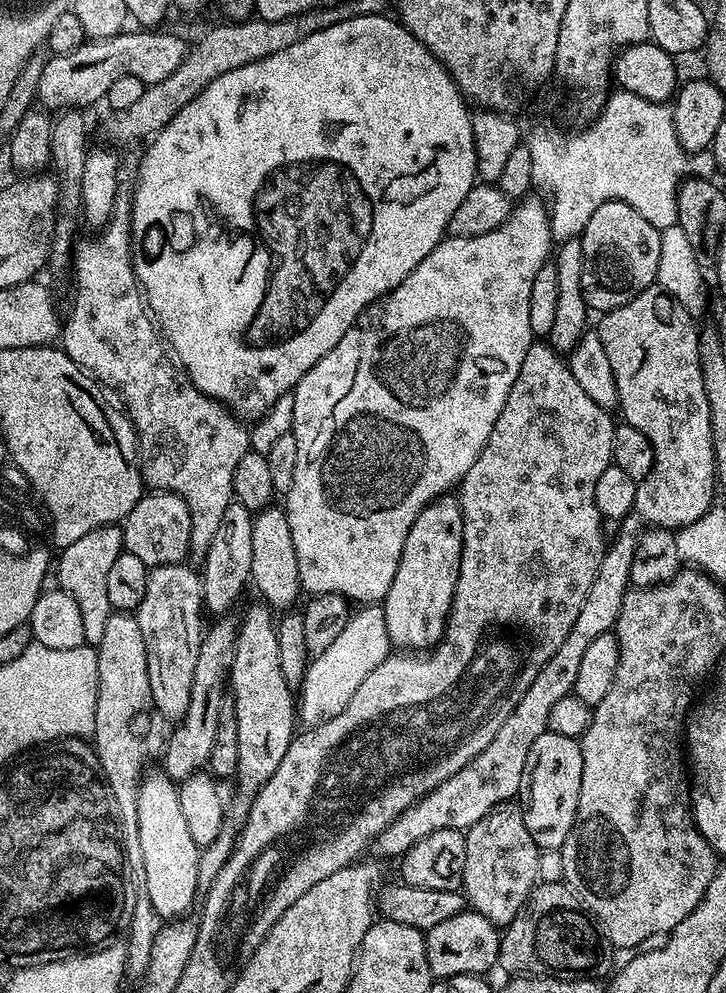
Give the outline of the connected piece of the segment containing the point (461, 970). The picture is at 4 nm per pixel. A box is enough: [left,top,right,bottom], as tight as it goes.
[424,910,501,977]

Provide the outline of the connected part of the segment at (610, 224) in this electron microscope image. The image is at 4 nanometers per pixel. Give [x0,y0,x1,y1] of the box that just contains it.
[580,202,661,303]

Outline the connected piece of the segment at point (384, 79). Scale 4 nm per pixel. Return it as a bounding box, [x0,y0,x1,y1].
[130,14,478,422]

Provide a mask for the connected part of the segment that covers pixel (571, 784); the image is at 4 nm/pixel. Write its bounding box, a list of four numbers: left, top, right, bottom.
[517,730,582,847]

